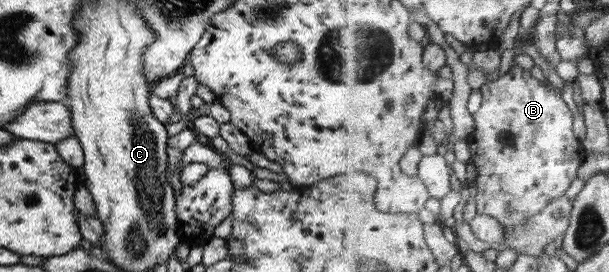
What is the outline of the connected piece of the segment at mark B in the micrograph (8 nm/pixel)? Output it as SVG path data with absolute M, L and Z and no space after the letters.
M512 65L505 75L480 87L482 105L474 114L475 132L469 139L472 165L477 171L478 213L498 219L505 228L525 225L558 197L564 196L577 179L579 167L588 155L573 131L573 113L560 92L531 75L531 70Z

